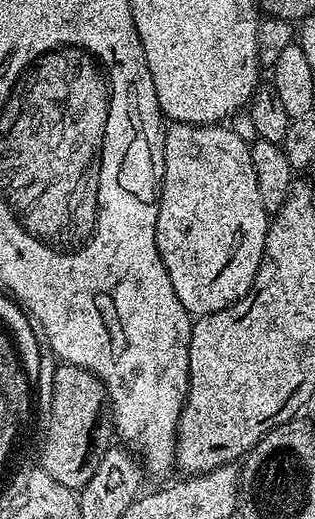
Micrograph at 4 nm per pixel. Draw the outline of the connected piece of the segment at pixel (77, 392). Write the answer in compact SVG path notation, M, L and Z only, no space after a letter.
M68 364L58 365L54 378L57 380L57 394L53 394L53 406L48 410L53 414L53 426L49 426L49 438L45 438L45 464L41 467L59 484L69 490L79 492L95 476L101 454L89 454L93 442L93 429L101 414L101 405L107 402L105 385L91 371Z

